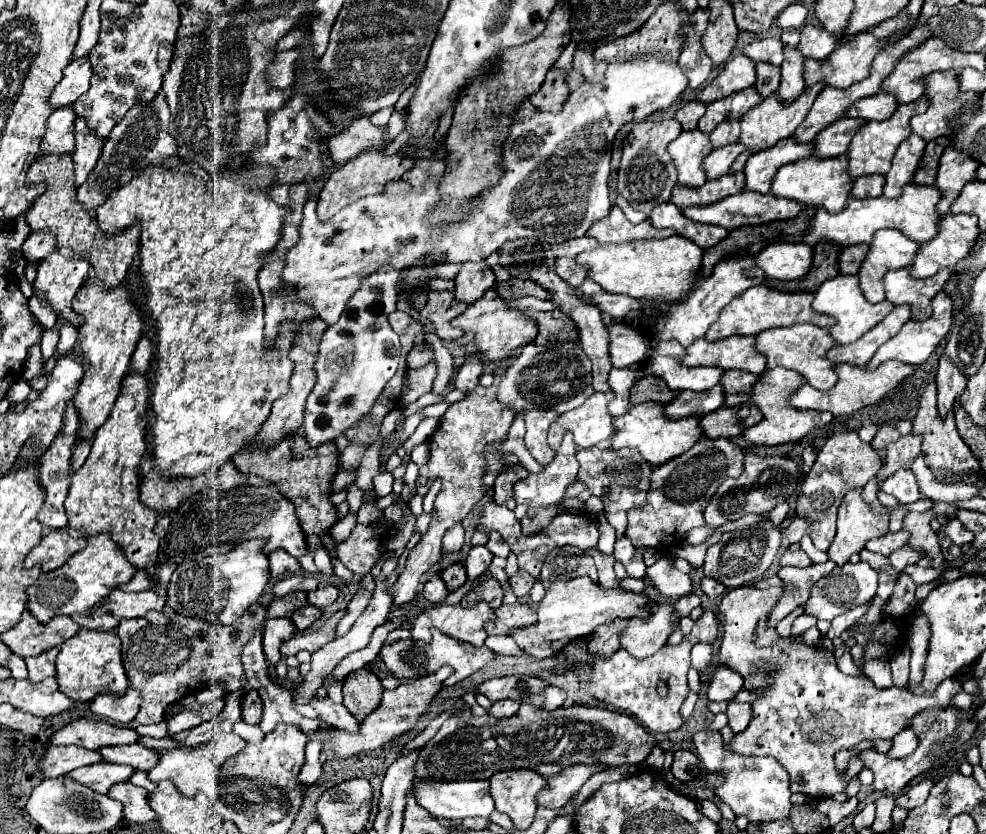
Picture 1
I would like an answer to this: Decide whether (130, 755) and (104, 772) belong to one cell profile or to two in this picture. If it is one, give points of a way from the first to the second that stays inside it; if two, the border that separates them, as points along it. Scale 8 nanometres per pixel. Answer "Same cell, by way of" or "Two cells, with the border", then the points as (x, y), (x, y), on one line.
Two cells, with the border (104, 761), (111, 762), (112, 764), (132, 766), (132, 768), (136, 768), (136, 770)

